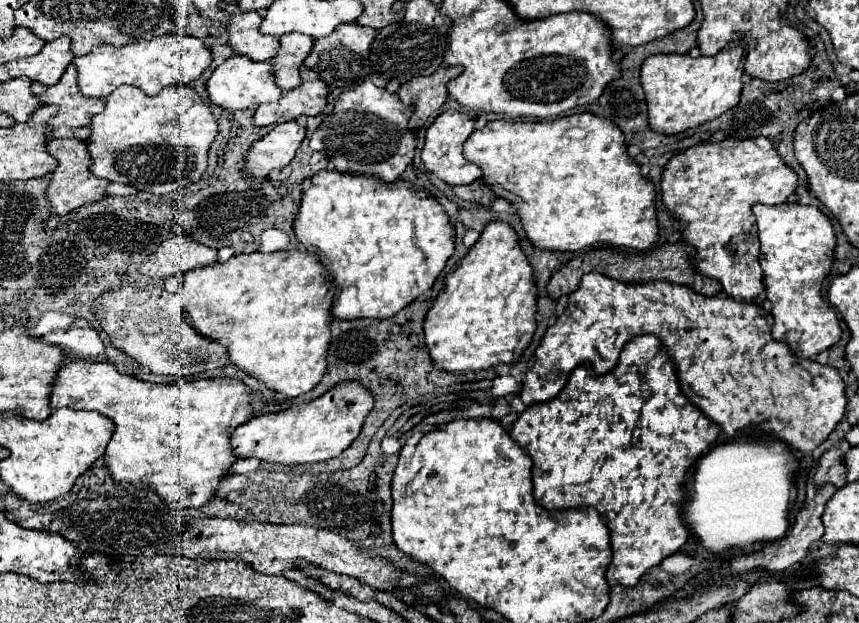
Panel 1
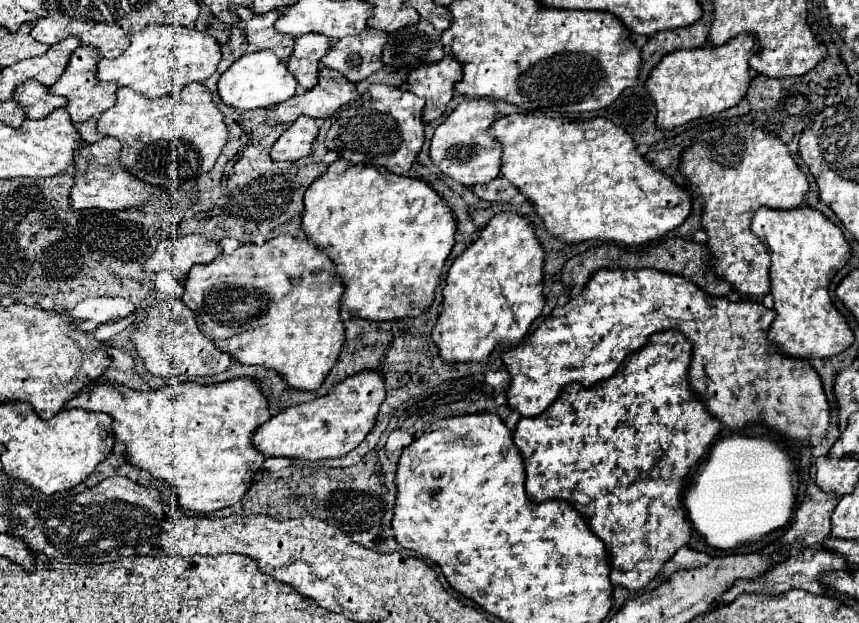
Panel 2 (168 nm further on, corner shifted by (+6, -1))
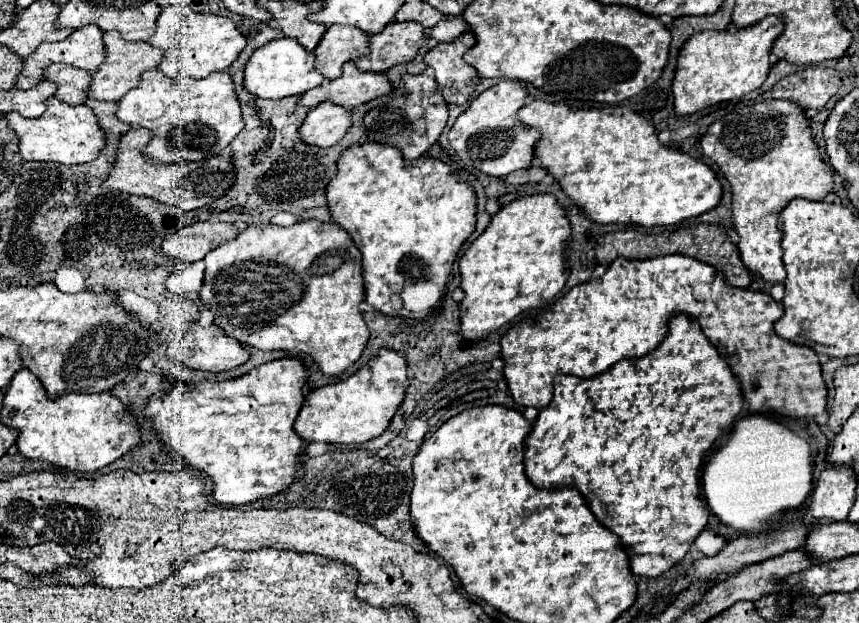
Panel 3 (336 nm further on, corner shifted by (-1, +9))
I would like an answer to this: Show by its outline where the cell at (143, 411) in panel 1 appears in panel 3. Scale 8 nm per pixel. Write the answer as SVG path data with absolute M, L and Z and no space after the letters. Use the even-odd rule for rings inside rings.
M282 358L282 360L272 360L272 362L266 362L258 368L254 368L250 374L242 376L242 378L234 378L234 380L226 380L226 382L198 382L198 384L188 384L188 390L180 390L180 388L174 388L170 392L158 392L150 398L144 414L148 420L152 420L154 424L154 430L158 432L162 444L170 450L170 452L178 452L182 454L192 468L196 470L202 470L206 472L212 482L214 482L214 492L212 496L218 500L218 504L222 506L242 506L242 504L252 504L256 500L262 500L262 498L270 498L274 494L280 494L282 490L286 490L294 480L300 480L302 478L302 462L298 462L300 454L302 454L302 448L306 446L306 442L294 432L294 420L302 408L302 400L304 400L304 386L308 384L308 370L304 368L304 362L298 360L298 358Z

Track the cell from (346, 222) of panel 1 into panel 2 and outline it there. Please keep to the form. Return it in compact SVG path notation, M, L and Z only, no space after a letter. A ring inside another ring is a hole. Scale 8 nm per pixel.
M337 160L307 188L301 230L319 250L327 248L331 262L337 266L337 276L345 286L341 310L365 320L395 320L417 316L433 302L445 260L455 246L457 224L447 202L427 182L397 176L377 166Z

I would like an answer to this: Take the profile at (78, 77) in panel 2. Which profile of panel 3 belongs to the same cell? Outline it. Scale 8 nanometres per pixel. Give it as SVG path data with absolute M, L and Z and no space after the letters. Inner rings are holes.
M116 30L104 32L104 44L106 44L108 56L106 56L102 68L98 68L98 72L94 74L94 80L92 80L90 98L94 98L94 100L118 102L128 90L138 86L138 80L144 72L154 70L162 62L162 52L158 52L158 48L154 48L148 42L128 42Z

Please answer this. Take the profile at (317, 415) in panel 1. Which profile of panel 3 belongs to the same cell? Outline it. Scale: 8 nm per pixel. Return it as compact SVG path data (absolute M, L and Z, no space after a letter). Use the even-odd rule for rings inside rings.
M382 348L364 368L352 374L348 380L328 384L312 390L296 418L294 430L306 442L328 442L328 444L360 444L380 436L398 406L406 396L408 364L406 358L390 348Z

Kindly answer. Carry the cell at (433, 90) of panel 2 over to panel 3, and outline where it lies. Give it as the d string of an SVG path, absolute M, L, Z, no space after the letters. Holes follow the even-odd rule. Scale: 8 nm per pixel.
M466 28L452 42L438 42L424 56L424 62L434 68L436 80L440 84L440 94L446 98L448 104L466 104L480 82L480 76L462 58L464 52L470 50L474 44L474 34Z

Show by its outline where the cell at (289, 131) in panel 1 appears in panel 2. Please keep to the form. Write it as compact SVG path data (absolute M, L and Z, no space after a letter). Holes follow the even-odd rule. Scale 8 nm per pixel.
M301 116L297 118L281 138L271 146L271 158L277 162L295 162L307 154L311 154L311 142L315 140L319 126L315 118Z

